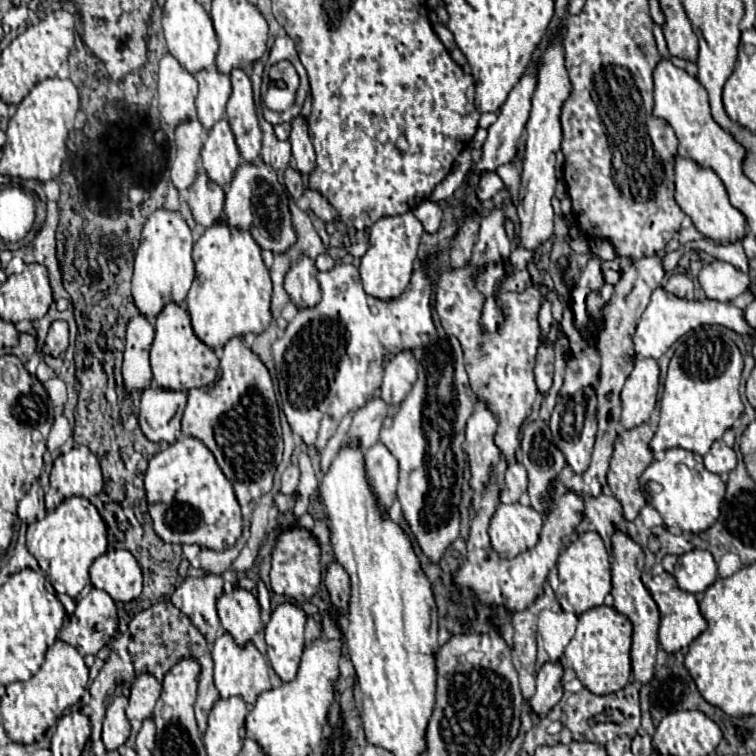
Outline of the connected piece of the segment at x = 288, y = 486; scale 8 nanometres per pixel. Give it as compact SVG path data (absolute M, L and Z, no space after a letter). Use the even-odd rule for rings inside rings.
M290 466L290 468L286 468L284 470L284 474L282 474L282 494L286 494L286 496L290 496L290 494L294 494L296 492L296 486L298 486L298 476L300 476L300 470L298 470L298 466Z

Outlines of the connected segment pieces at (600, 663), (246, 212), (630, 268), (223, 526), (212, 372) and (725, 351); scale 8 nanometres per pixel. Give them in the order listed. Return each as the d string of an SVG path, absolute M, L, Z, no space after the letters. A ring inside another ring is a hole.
M608 606L592 608L578 618L576 634L564 650L564 666L570 666L578 680L594 694L610 694L622 690L630 682L630 644L632 644L632 624L630 620Z
M262 160L244 162L236 168L234 178L226 190L224 214L230 226L248 230L260 248L266 248L272 252L286 252L296 240L296 234L290 224L288 194L284 194L282 184L276 180L274 168L270 168L270 164Z
M652 256L652 258L642 258L642 260L630 260L623 258L620 260L620 268L622 274L620 282L616 284L616 290L612 294L612 300L604 304L602 308L602 328L600 328L600 336L598 336L598 352L602 356L602 368L600 368L600 380L596 386L596 396L598 396L598 434L596 434L596 446L594 446L594 454L592 454L592 462L588 466L588 470L584 472L582 480L584 480L584 488L582 492L586 496L600 496L602 486L600 482L606 480L606 472L608 472L608 460L612 456L614 450L614 440L618 436L620 428L620 414L622 414L622 400L620 400L620 392L624 388L624 382L628 378L628 374L634 368L634 328L642 316L642 312L646 310L648 302L650 302L650 294L654 292L654 288L660 286L662 278L664 278L664 270L662 270L662 262L660 256Z
M182 436L150 458L144 488L154 530L164 542L198 542L200 546L222 550L242 534L242 514L232 484L218 468L212 452L194 436Z
M166 304L162 312L156 316L156 338L150 350L150 364L154 374L154 384L168 390L190 390L198 386L212 384L218 374L218 356L206 346L192 330L190 314L180 304Z
M716 328L690 332L670 360L660 402L660 422L650 448L662 452L680 446L704 456L712 442L722 438L744 412L739 392L741 375L742 354L734 340Z

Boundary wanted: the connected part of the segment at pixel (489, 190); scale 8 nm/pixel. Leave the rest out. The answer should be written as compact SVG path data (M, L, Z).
M486 172L482 174L478 186L476 186L476 196L478 200L490 200L494 198L500 190L504 190L504 182L500 180L500 176L496 172Z

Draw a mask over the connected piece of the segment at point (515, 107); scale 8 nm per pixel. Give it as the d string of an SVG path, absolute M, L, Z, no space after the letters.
M534 62L532 68L528 68L524 72L520 82L512 88L510 96L506 98L506 102L504 102L504 106L500 110L502 116L498 114L498 120L488 128L488 138L486 138L484 146L482 146L482 160L478 164L478 170L496 170L498 166L510 164L516 158L518 142L520 142L520 138L524 134L528 116L530 116L530 100L532 100L532 94L536 90L536 70L538 70L538 62Z

